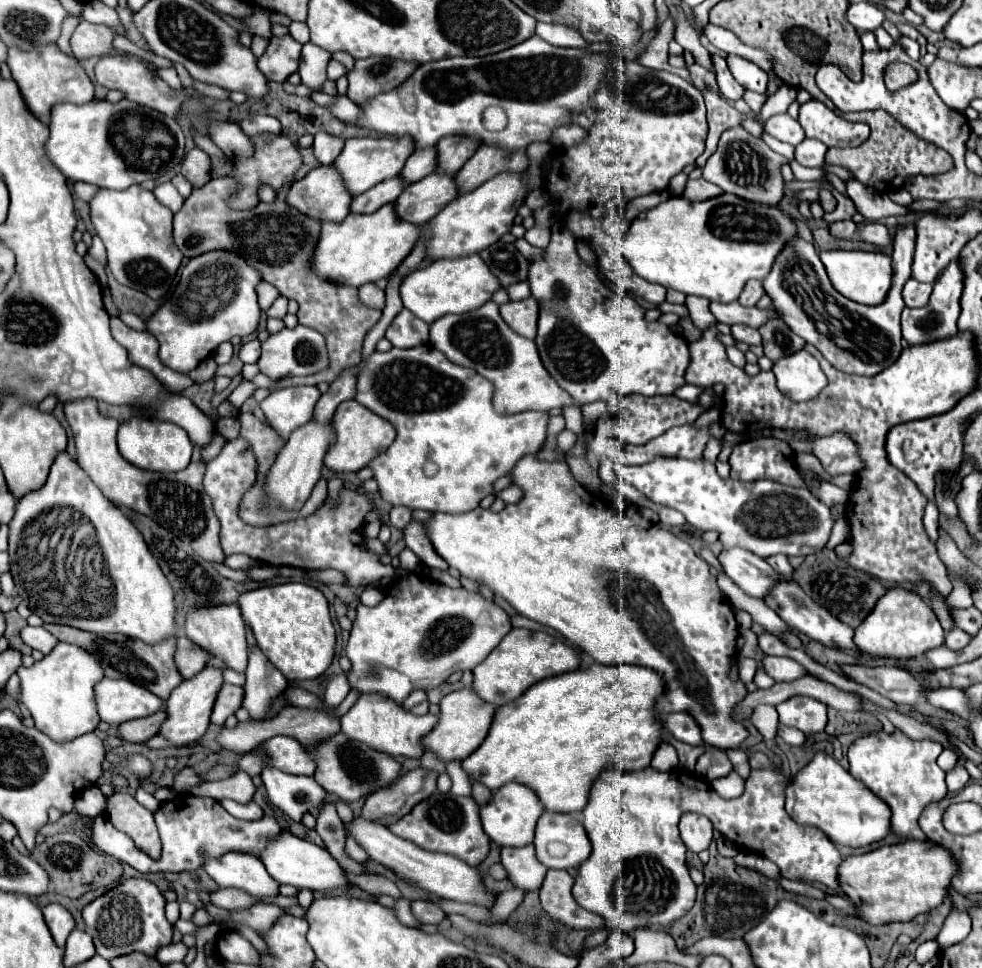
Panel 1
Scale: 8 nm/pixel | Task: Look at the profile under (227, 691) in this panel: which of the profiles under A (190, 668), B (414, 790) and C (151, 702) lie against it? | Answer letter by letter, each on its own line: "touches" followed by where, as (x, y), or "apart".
A: apart
B: apart
C: apart

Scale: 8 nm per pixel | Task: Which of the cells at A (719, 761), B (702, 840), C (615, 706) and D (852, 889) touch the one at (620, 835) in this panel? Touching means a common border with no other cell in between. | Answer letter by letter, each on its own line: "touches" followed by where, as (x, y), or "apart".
A: touches (701, 777)
B: touches (679, 821)
C: touches (601, 771)
D: touches (837, 872)

